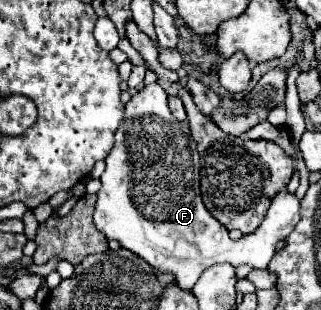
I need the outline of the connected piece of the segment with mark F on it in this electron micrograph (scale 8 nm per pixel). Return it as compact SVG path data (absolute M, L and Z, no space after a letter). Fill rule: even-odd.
M145 85L131 101L125 105L125 115L121 127L115 133L115 147L109 151L105 159L105 171L101 175L101 189L97 193L97 205L93 213L95 227L107 237L121 243L121 247L133 251L141 259L145 259L155 271L173 273L177 277L177 285L183 291L191 291L197 283L199 275L215 265L229 263L233 267L249 265L253 269L267 269L271 257L275 255L275 247L279 241L287 239L299 221L299 199L295 193L287 189L275 193L271 199L271 207L263 219L263 223L255 229L255 233L243 235L239 241L233 241L227 235L227 229L207 211L201 199L199 189L199 151L193 141L191 131L185 131L183 123L177 121L167 103L169 95L159 85Z

